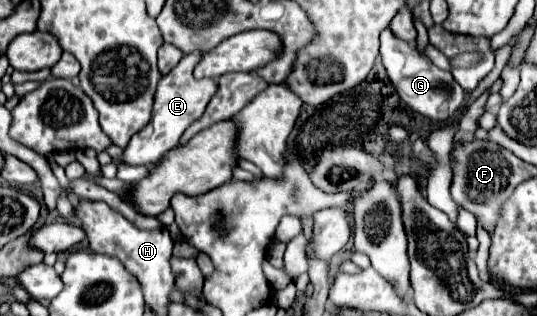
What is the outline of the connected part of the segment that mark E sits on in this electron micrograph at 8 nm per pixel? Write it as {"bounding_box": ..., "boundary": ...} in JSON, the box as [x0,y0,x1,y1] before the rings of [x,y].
{"bounding_box":[122,50,218,166],"boundary":[[[194,50],[192,54],[186,54],[170,74],[162,76],[162,82],[158,82],[158,90],[156,90],[152,118],[146,128],[142,128],[138,134],[130,138],[128,146],[124,148],[122,162],[146,164],[146,166],[160,162],[166,156],[166,152],[178,146],[178,138],[184,134],[184,130],[204,114],[208,102],[218,92],[218,84],[212,78],[196,80],[192,76],[192,70],[200,62],[200,58],[202,58],[202,50]]]}

